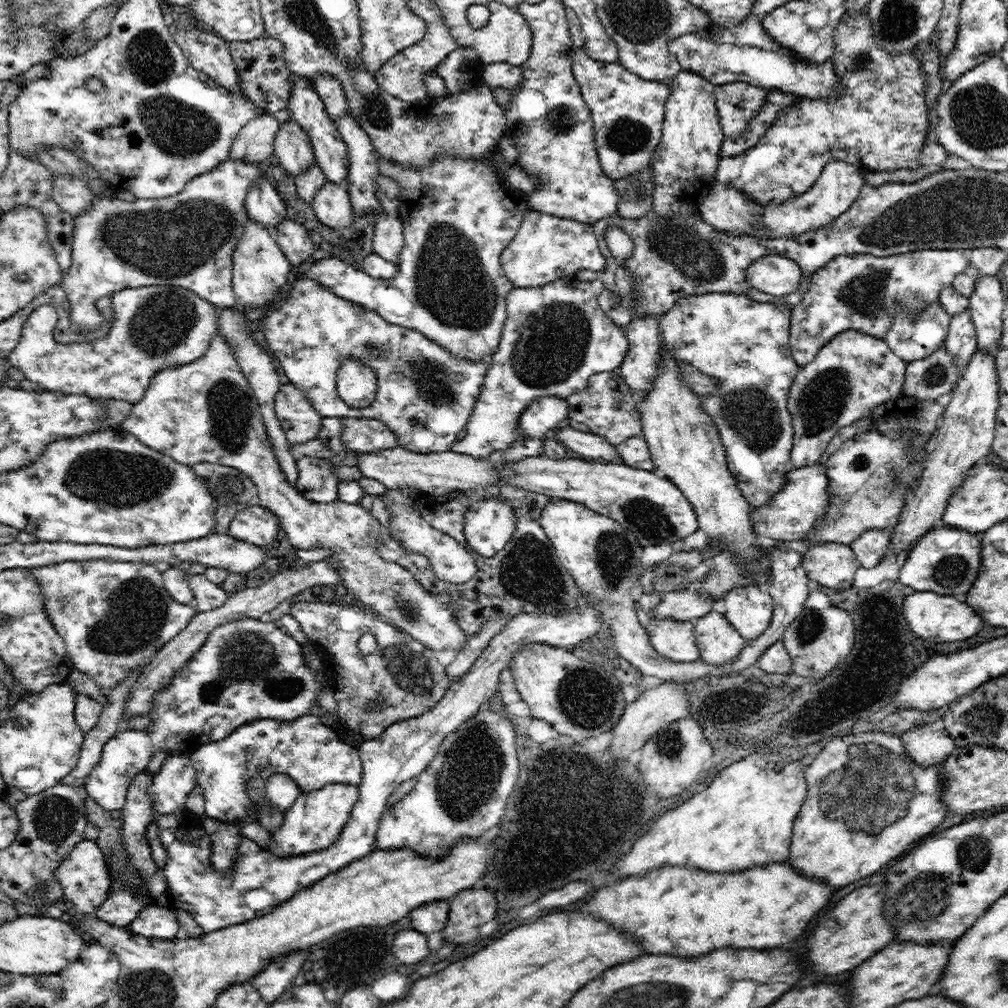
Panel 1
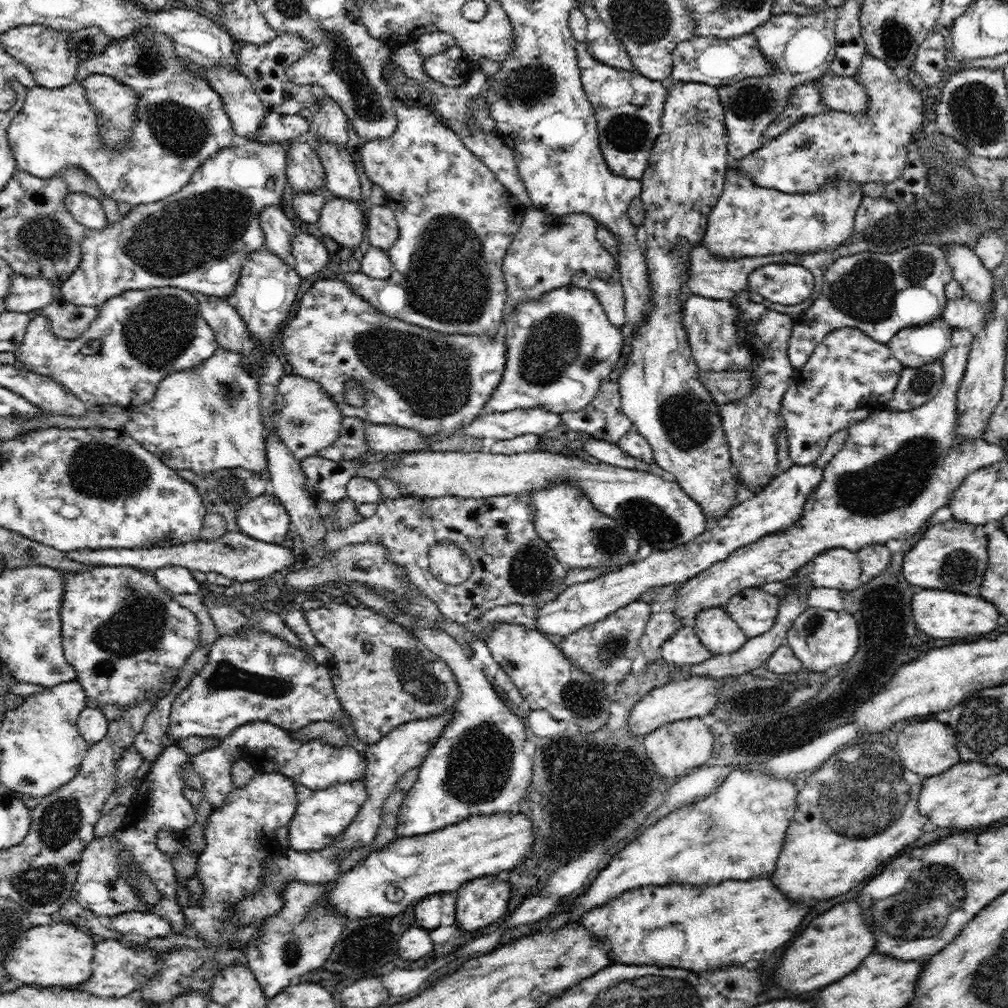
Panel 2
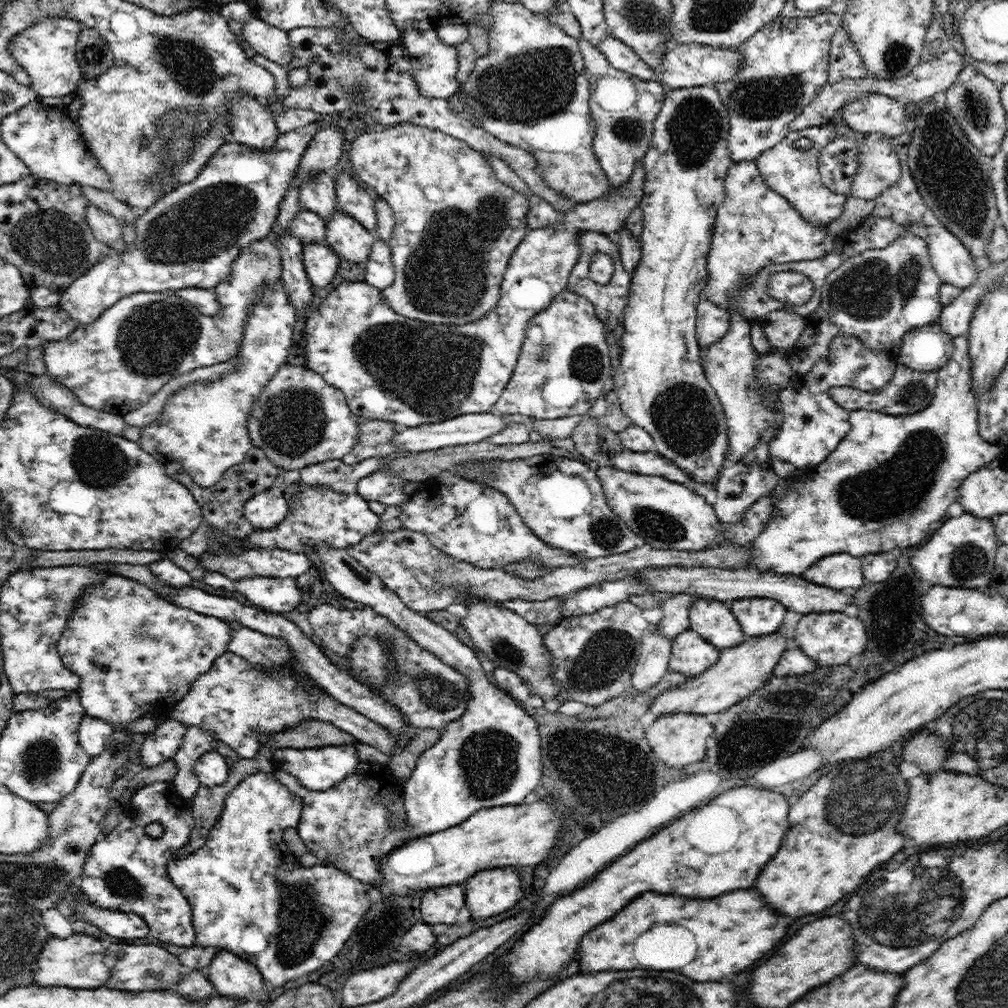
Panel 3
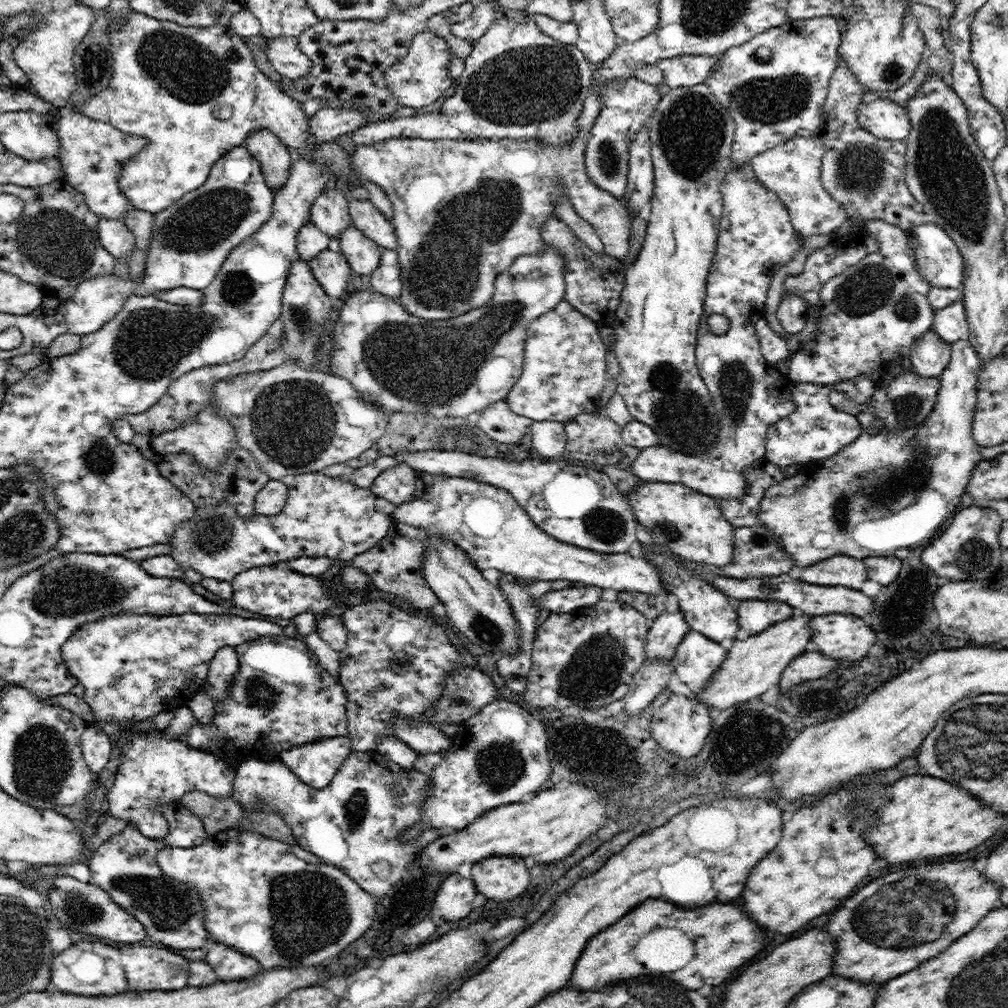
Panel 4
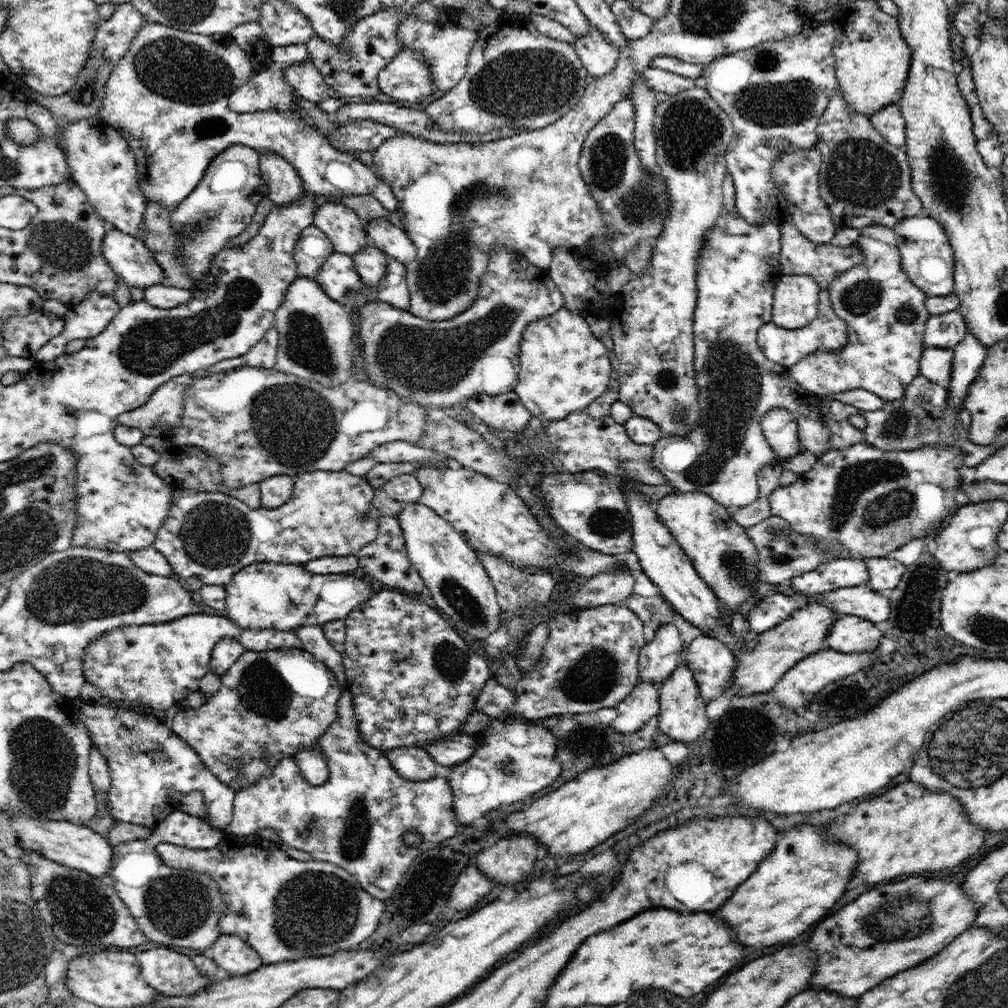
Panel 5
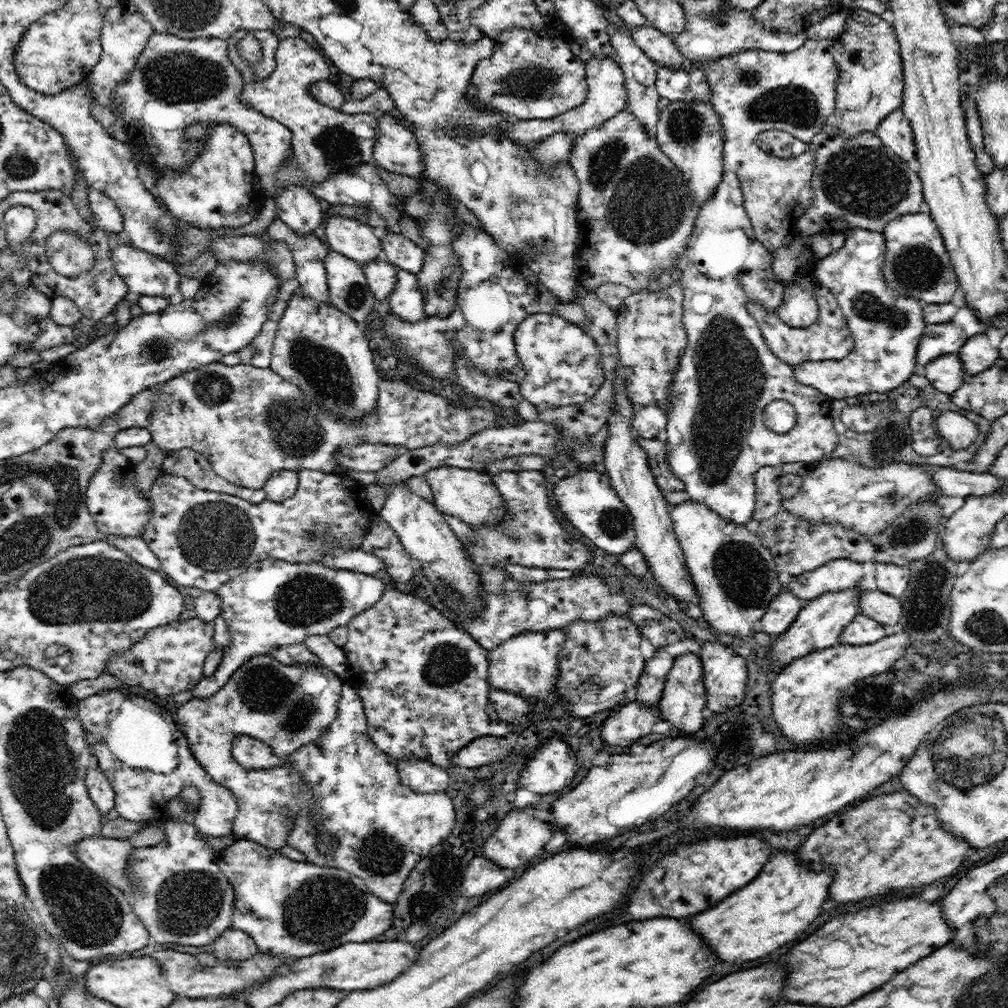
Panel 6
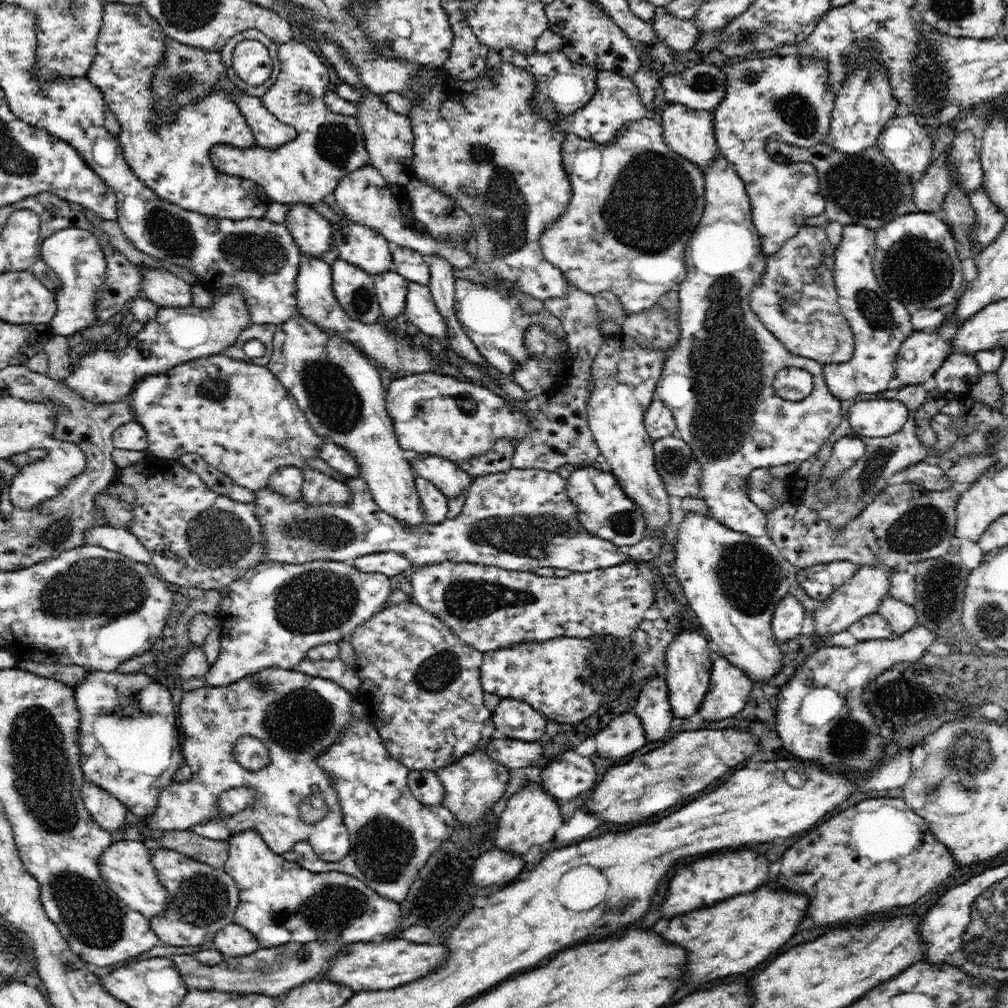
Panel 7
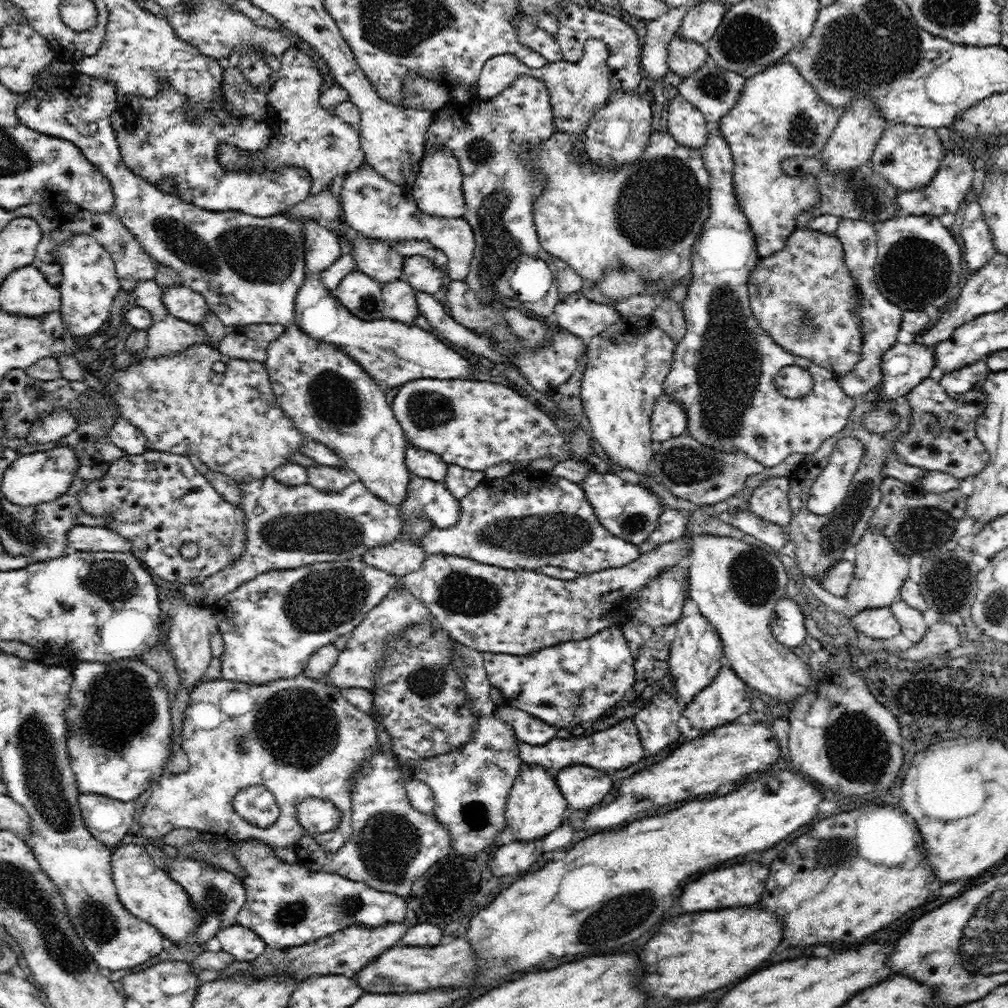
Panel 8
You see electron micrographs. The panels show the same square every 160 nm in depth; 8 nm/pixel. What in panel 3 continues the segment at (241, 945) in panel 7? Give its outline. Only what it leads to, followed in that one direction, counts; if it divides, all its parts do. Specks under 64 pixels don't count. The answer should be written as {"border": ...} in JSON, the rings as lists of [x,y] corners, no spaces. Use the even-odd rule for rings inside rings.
{"border":[[[216,954],[209,966],[209,981],[215,992],[224,997],[242,1000],[264,1000],[270,988],[264,988],[262,973],[256,965],[238,955]]]}

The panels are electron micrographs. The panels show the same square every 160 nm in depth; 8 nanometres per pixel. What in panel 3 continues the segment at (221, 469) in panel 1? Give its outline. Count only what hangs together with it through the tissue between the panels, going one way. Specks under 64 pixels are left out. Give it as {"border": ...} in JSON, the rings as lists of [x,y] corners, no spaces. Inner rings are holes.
{"border":[[[258,447],[250,448],[240,464],[227,468],[220,480],[209,487],[196,484],[196,481],[180,463],[170,461],[165,465],[168,476],[188,488],[190,494],[201,506],[203,518],[209,525],[213,528],[222,529],[230,537],[239,539],[247,537],[254,530],[248,519],[244,518],[245,502],[250,500],[255,494],[274,485],[274,480],[280,474],[280,469],[272,464],[261,448]]]}

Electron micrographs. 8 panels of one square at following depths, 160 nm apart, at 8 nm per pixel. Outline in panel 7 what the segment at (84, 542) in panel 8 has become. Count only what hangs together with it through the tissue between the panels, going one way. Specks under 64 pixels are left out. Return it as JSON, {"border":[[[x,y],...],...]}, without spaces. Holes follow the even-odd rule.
{"border":[[[96,524],[86,531],[85,544],[102,546],[108,550],[119,552],[135,562],[143,564],[152,562],[152,555],[148,549],[135,534],[124,527]]]}

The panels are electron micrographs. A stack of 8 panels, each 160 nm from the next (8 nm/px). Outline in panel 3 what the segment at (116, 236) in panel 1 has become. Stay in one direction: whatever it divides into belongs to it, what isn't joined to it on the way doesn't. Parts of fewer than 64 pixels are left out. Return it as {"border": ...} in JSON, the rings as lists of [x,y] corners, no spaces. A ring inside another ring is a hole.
{"border":[[[321,117],[316,122],[296,128],[287,133],[279,134],[277,138],[277,144],[274,149],[270,151],[260,151],[252,149],[246,145],[242,145],[237,141],[231,139],[229,142],[226,142],[220,149],[219,152],[216,152],[216,155],[206,163],[206,166],[200,170],[200,174],[196,176],[196,180],[188,182],[188,184],[180,184],[176,188],[172,189],[169,193],[164,194],[161,198],[158,198],[154,202],[154,206],[146,208],[144,210],[135,208],[136,212],[139,214],[138,221],[135,223],[135,231],[137,239],[134,245],[127,245],[126,251],[123,253],[116,253],[116,251],[110,248],[108,254],[104,254],[100,258],[100,262],[96,262],[90,270],[86,270],[82,276],[78,276],[64,292],[61,293],[59,298],[59,306],[65,310],[72,318],[77,320],[77,324],[86,326],[90,322],[94,322],[104,310],[114,306],[120,298],[124,296],[130,296],[130,294],[136,294],[138,292],[144,293],[156,293],[162,292],[163,290],[175,290],[178,289],[187,289],[192,287],[193,289],[214,289],[216,288],[223,280],[227,281],[227,278],[230,276],[232,270],[232,263],[234,259],[241,253],[242,249],[245,249],[250,243],[257,241],[258,239],[264,238],[272,228],[274,227],[276,220],[278,218],[278,212],[280,212],[279,206],[280,202],[284,198],[284,195],[287,193],[288,187],[290,186],[292,178],[295,177],[295,172],[297,171],[297,166],[302,160],[302,156],[308,148],[308,144],[312,141],[312,136],[322,130],[325,126],[325,118]]]}

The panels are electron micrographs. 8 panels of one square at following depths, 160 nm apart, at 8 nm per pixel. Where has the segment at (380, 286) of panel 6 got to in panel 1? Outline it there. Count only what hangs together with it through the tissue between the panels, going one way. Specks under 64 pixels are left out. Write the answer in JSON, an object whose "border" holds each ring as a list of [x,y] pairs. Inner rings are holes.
{"border":[[[329,180],[324,182],[324,186],[316,192],[312,206],[320,223],[330,229],[346,230],[352,228],[352,224],[355,222],[348,189],[344,190],[335,182]]]}

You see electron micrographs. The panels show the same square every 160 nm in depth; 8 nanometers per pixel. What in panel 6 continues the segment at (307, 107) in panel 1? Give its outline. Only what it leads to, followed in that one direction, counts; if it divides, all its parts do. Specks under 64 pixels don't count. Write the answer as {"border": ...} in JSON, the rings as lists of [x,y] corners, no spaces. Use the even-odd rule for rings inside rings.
{"border":[[[391,230],[382,232],[380,243],[390,264],[414,275],[422,270],[424,249],[401,232],[398,234]]]}

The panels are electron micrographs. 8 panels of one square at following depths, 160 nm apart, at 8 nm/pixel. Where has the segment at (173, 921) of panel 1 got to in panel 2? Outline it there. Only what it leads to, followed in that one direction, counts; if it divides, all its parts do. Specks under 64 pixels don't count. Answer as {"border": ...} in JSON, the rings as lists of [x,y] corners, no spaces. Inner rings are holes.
{"border":[[[137,910],[110,917],[111,928],[122,934],[142,934],[146,938],[165,937],[172,931],[169,920],[149,910]]]}

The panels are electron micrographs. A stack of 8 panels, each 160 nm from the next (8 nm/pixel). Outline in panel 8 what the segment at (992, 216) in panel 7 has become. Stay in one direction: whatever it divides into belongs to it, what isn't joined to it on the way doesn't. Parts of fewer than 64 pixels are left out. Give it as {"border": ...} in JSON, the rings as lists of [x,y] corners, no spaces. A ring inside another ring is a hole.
{"border":[[[984,215],[974,220],[970,226],[961,231],[965,242],[964,258],[970,272],[980,270],[982,266],[988,264],[988,260],[996,254],[995,242],[992,233],[989,232],[988,225],[984,221]]]}

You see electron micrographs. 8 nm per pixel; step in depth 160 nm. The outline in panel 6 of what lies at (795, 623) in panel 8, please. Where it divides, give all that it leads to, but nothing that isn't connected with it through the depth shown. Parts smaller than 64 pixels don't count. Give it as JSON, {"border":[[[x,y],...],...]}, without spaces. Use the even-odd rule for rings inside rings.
{"border":[[[787,589],[783,590],[770,602],[761,621],[761,630],[773,636],[784,634],[788,628],[791,628],[801,608],[800,598]]]}

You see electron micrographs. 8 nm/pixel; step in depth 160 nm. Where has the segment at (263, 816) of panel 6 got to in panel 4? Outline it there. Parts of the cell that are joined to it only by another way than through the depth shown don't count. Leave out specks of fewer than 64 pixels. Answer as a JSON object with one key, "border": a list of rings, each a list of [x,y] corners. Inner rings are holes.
{"border":[[[282,634],[278,637],[264,636],[260,643],[253,644],[251,642],[244,642],[235,648],[239,660],[239,669],[237,670],[237,675],[235,676],[235,679],[232,681],[231,687],[229,688],[230,692],[228,692],[228,702],[222,703],[221,706],[215,705],[215,713],[210,724],[202,725],[202,723],[196,721],[195,725],[192,726],[192,728],[185,734],[185,741],[193,748],[196,750],[205,751],[206,753],[214,752],[216,738],[218,738],[218,736],[224,737],[224,739],[221,740],[221,746],[223,746],[223,750],[227,750],[227,752],[230,752],[231,754],[228,756],[228,758],[224,757],[222,759],[230,769],[235,771],[239,764],[248,758],[264,761],[264,754],[266,754],[266,750],[271,752],[271,757],[268,755],[265,758],[266,762],[269,763],[272,761],[278,761],[280,759],[280,752],[284,752],[284,750],[290,750],[292,747],[300,747],[306,743],[312,743],[312,740],[316,740],[316,738],[326,739],[327,737],[347,736],[349,732],[347,727],[348,696],[346,690],[338,681],[338,679],[330,674],[330,672],[320,664],[319,658],[316,658],[316,654],[314,654],[312,650],[308,648],[307,643]]]}

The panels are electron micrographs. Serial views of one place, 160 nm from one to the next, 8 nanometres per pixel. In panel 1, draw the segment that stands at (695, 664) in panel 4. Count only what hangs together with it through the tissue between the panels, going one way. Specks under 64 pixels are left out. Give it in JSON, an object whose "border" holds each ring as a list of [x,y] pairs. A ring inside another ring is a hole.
{"border":[[[652,614],[650,617],[650,622],[644,628],[652,647],[660,656],[678,662],[694,662],[700,659],[694,623],[671,618],[656,619]]]}

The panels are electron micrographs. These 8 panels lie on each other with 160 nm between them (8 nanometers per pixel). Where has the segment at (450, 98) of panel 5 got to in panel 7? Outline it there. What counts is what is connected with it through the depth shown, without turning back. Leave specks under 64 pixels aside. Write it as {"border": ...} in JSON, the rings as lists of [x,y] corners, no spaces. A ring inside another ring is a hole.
{"border":[[[506,46],[500,50],[500,54],[504,62],[528,70],[534,75],[537,84],[535,98],[532,101],[534,114],[540,114],[549,122],[556,123],[575,114],[586,106],[595,94],[598,70],[586,64],[572,62],[561,49],[554,52],[538,52],[535,49],[532,54],[524,54]]]}

